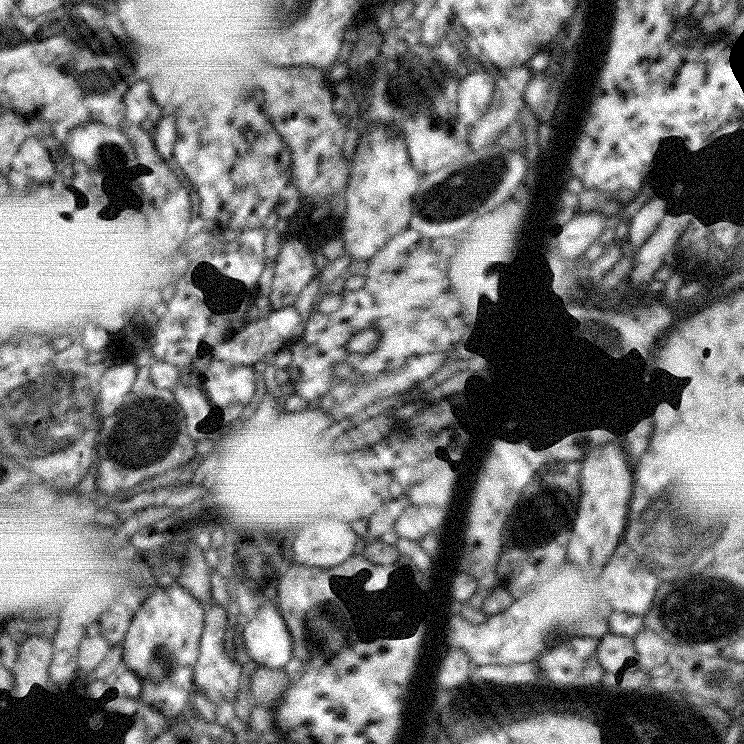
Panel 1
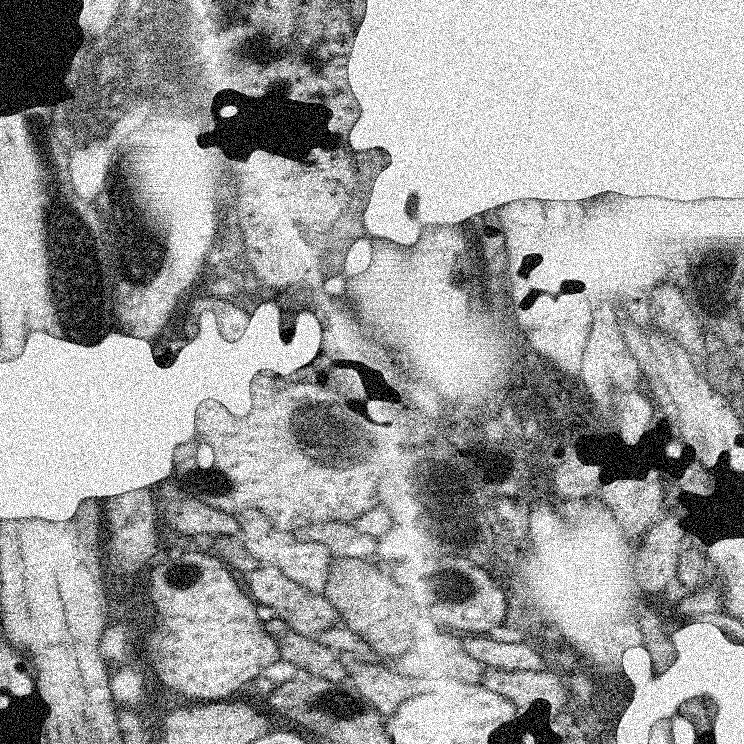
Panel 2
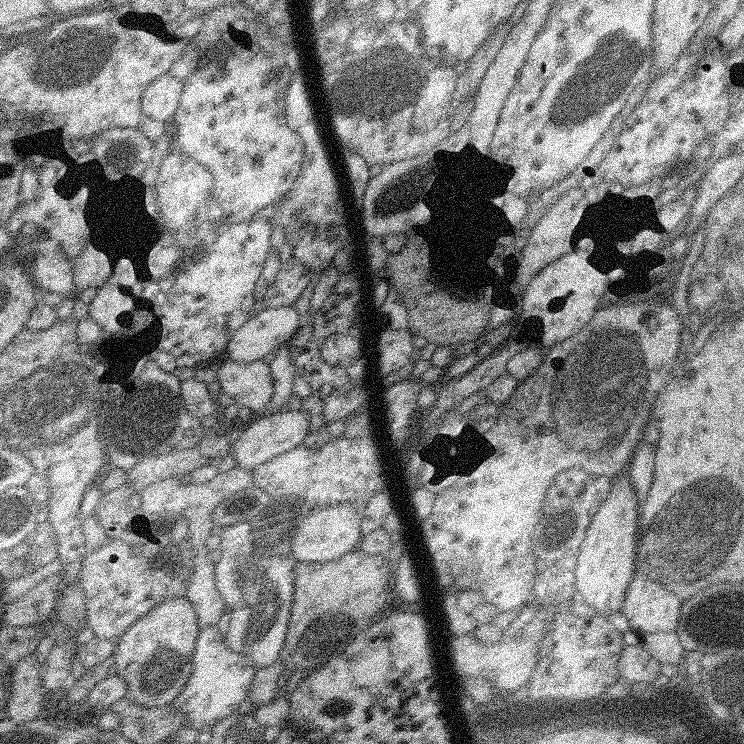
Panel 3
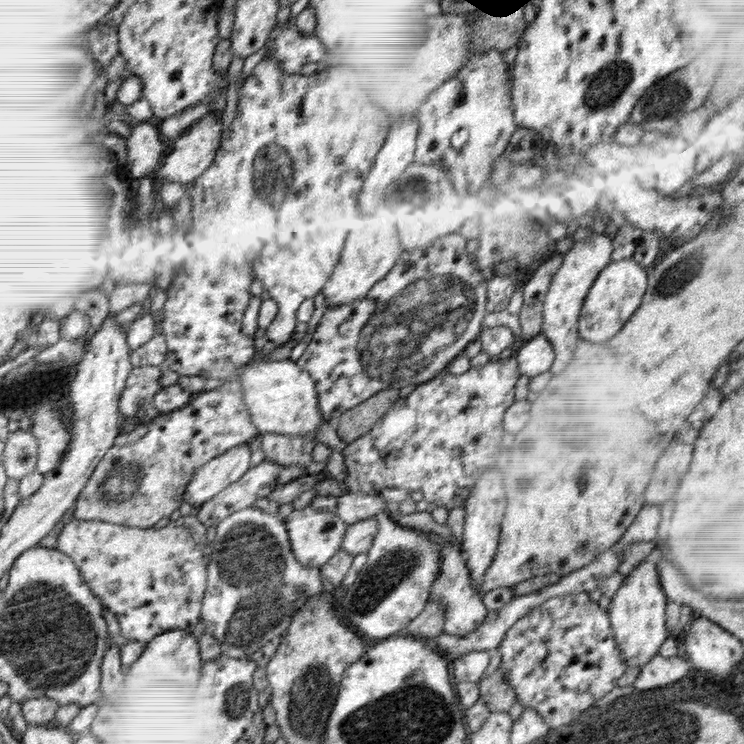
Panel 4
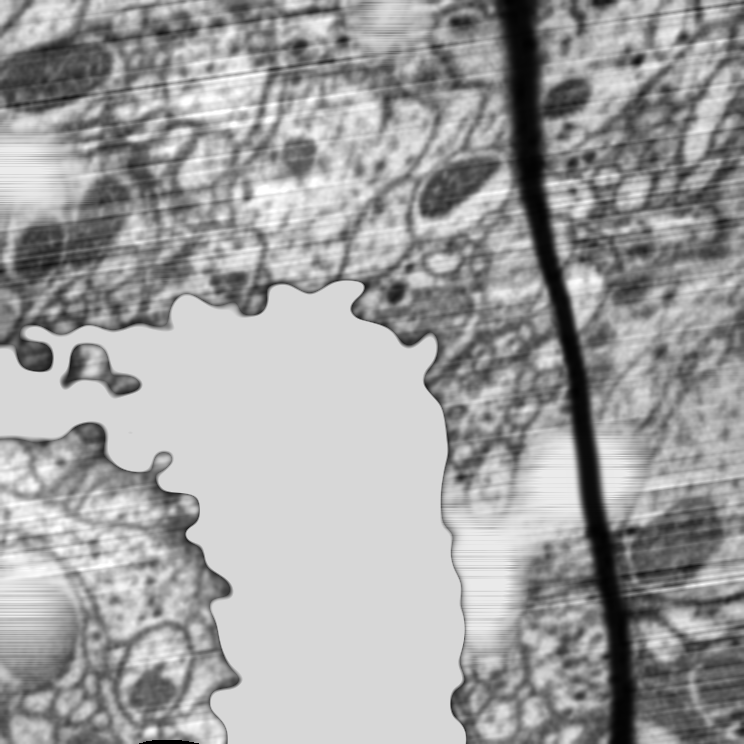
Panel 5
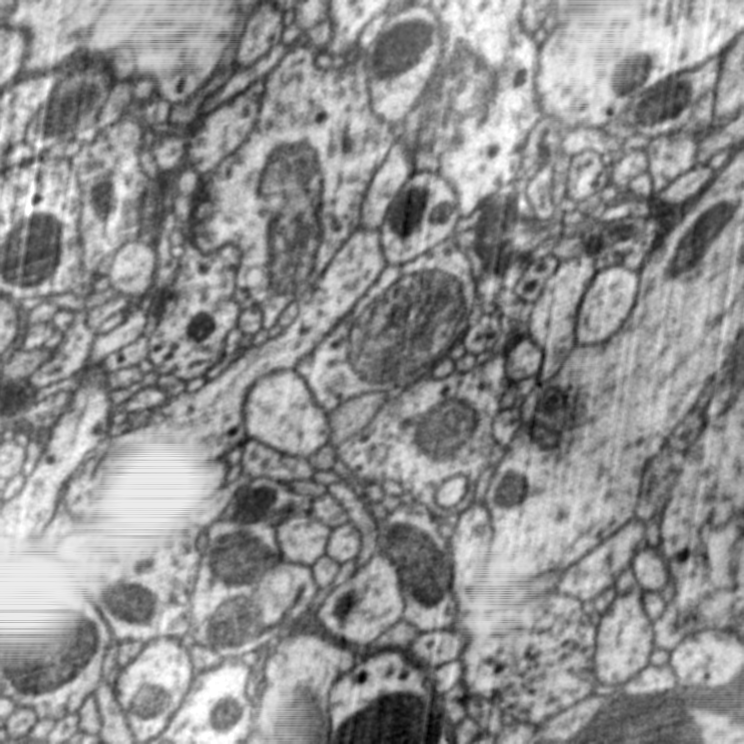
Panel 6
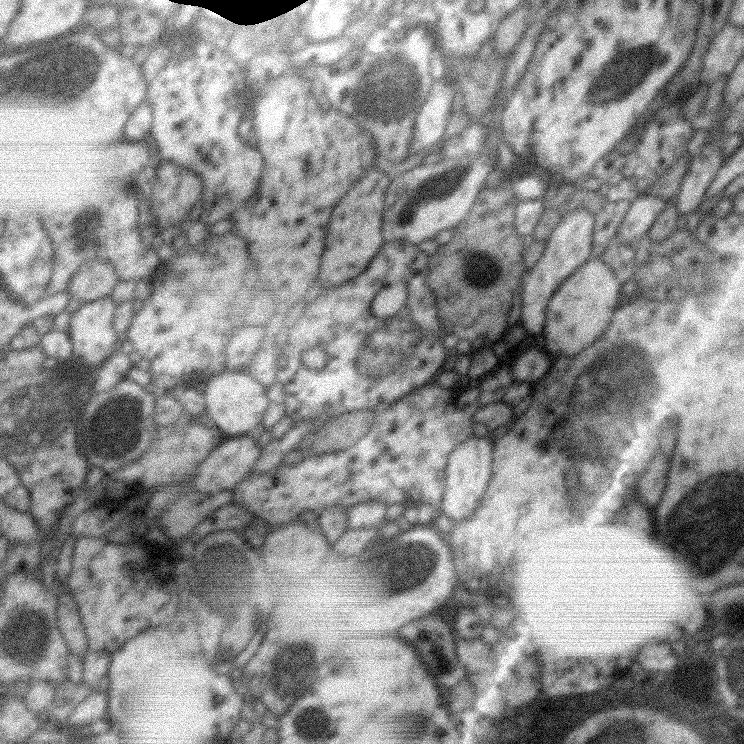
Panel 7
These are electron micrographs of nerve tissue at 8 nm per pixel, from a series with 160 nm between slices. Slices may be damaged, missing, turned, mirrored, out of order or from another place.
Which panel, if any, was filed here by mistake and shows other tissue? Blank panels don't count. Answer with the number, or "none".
2

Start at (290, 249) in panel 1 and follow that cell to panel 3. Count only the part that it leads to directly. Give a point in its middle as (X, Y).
(293, 276)

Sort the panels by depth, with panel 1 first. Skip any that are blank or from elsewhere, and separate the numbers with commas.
1, 3, 7, 5, 4, 6

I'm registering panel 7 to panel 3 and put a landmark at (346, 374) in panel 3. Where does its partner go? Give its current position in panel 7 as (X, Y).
(315, 391)

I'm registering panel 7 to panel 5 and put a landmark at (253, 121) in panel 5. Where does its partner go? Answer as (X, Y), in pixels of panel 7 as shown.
(229, 133)

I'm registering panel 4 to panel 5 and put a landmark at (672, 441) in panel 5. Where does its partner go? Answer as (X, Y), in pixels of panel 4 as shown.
(708, 435)

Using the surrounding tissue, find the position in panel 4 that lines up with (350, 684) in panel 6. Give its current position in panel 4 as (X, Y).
(363, 681)

